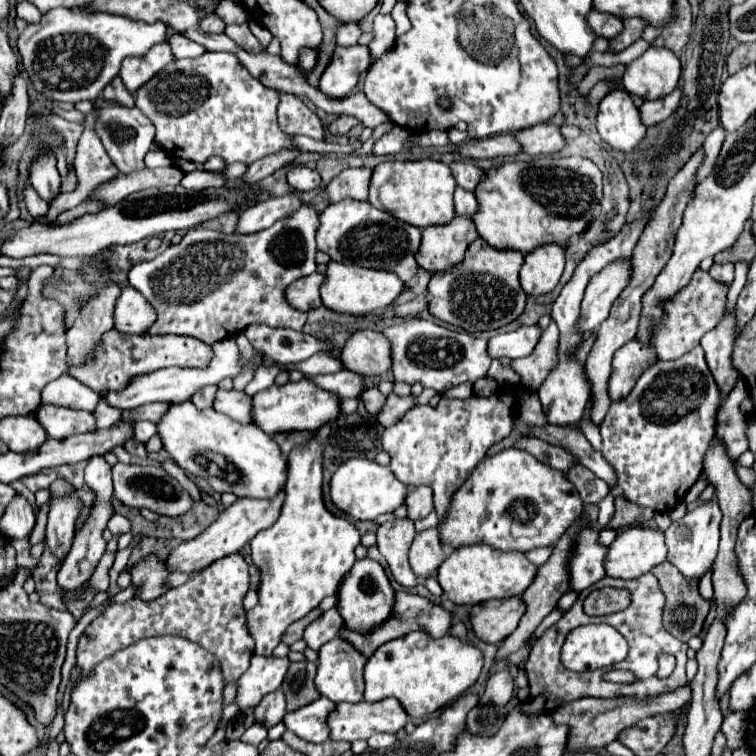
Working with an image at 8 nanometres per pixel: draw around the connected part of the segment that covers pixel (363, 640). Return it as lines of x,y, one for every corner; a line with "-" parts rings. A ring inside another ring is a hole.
395,592
393,612
391,612
391,616
385,622
381,622
377,628
373,628
367,634
353,632
353,630
347,630
343,626
339,636
343,640
349,640
349,644
353,644
353,648
357,648
365,658
369,658
381,644
385,644
385,642
389,642
393,638
401,638
401,636
405,636
409,632
415,632
415,630
423,630
423,632
427,632
433,638
441,638
441,636
445,636
449,632
449,628
451,628
451,614
447,610
443,610
441,606
429,602
427,598
413,596
413,594
407,594
407,592

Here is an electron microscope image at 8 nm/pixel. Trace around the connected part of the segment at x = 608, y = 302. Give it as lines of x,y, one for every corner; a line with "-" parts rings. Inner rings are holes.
615,260
589,280
581,304
581,332
597,330
607,320
617,296
629,284
629,268
631,260

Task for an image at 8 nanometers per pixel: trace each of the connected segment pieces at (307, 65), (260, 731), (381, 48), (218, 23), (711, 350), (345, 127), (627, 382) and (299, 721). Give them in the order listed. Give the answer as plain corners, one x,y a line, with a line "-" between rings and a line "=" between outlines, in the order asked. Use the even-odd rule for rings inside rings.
305,48
305,52
301,52
301,60
297,62
297,68
301,70
301,74
309,74
319,62
319,54
317,52
309,52
309,48
=
261,724
249,726
241,736
241,740
245,740
245,744
253,744
253,746
259,746
261,740
265,740
265,738
267,738
267,730
=
377,14
373,30
375,30
375,40
369,44
369,48
371,48
373,60
377,60
383,52
393,48
395,44
395,22
391,14
=
209,14
209,16
205,16
205,18
201,20
201,30
203,30
203,32
209,32
209,34
223,34
225,22
223,22
219,16
=
731,312
731,314
721,318
717,328
713,328
711,332
707,332
701,338
701,346
705,350
705,360
709,364
711,374
715,376
723,396
733,388
733,384
735,384
735,380
739,376
737,370
731,364
733,340
735,340
733,324
735,324
735,316
=
339,116
331,122
329,130
333,136
345,136
353,126
361,126
361,122
355,116
=
631,340
629,344
621,346
613,354
613,372
611,372
609,386
607,386
609,398
611,400
623,400
625,396
629,396
637,378
653,362
657,362
657,354
653,348
643,346
637,340
=
321,696
313,704
299,708
297,712
287,712
283,718
283,724
295,736
299,736
307,742
321,744
329,738
327,716
333,708
335,708
335,702

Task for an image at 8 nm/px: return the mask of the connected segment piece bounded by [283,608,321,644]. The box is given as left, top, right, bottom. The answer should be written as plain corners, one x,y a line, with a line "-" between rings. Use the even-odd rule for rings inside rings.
315,608
315,610
311,610
307,616
303,616
301,620
297,620
297,622
293,622
287,630
285,630
285,634
283,634
283,642
285,644
293,644
293,642
297,642
297,640
301,640
301,636
303,636
303,630
305,630
305,626
313,620
313,618
317,618
321,612

